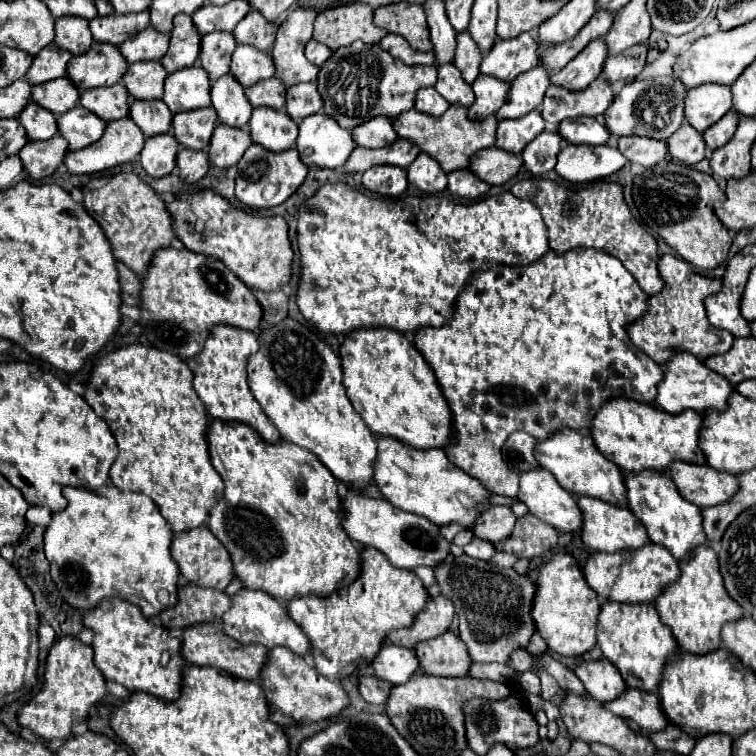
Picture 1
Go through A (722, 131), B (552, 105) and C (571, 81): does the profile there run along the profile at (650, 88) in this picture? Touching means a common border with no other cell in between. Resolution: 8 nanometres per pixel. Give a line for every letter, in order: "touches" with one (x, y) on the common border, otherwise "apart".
A: apart
B: touches (608, 107)
C: apart

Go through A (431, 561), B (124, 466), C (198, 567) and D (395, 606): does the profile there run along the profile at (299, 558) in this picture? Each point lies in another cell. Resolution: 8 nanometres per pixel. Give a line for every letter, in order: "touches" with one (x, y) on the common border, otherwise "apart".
A: touches (342, 521)
B: touches (215, 469)
C: touches (223, 545)
D: touches (331, 592)

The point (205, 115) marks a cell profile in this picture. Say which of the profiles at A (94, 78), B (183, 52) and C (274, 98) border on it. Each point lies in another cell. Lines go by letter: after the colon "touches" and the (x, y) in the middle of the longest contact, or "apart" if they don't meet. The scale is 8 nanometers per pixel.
A: apart
B: apart
C: apart

